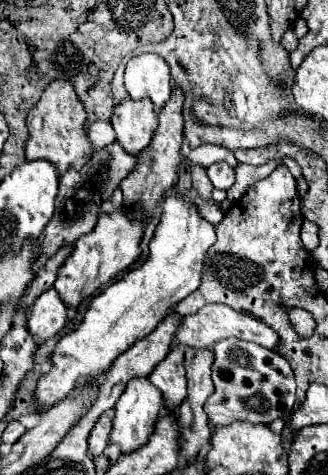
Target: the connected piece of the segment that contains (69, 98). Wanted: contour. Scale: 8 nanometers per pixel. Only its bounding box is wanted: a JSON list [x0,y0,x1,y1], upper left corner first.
[25,80,93,176]

